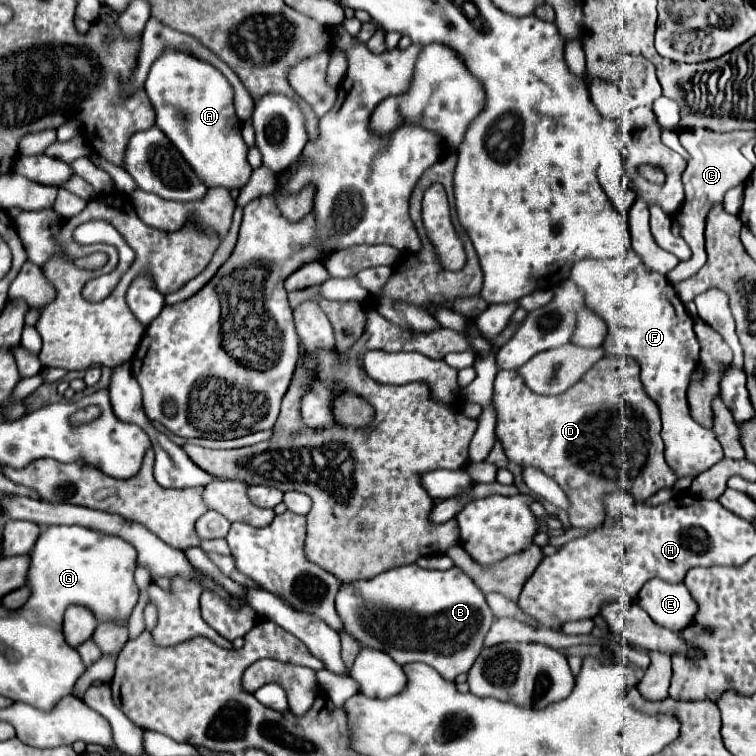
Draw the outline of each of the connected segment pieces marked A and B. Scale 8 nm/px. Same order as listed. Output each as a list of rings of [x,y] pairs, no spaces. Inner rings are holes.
[[[165,51],[151,65],[145,91],[157,113],[157,127],[169,137],[207,187],[245,187],[253,173],[247,163],[249,147],[241,137],[241,119],[233,109],[233,87],[213,65],[187,53]]]
[[[405,565],[385,571],[369,581],[343,583],[337,593],[337,613],[343,619],[345,631],[361,641],[365,647],[379,649],[391,655],[399,665],[413,661],[431,665],[441,677],[453,681],[459,673],[467,673],[483,649],[483,639],[493,623],[493,613],[485,601],[479,587],[459,569],[451,567],[447,571],[429,571],[417,565]]]

